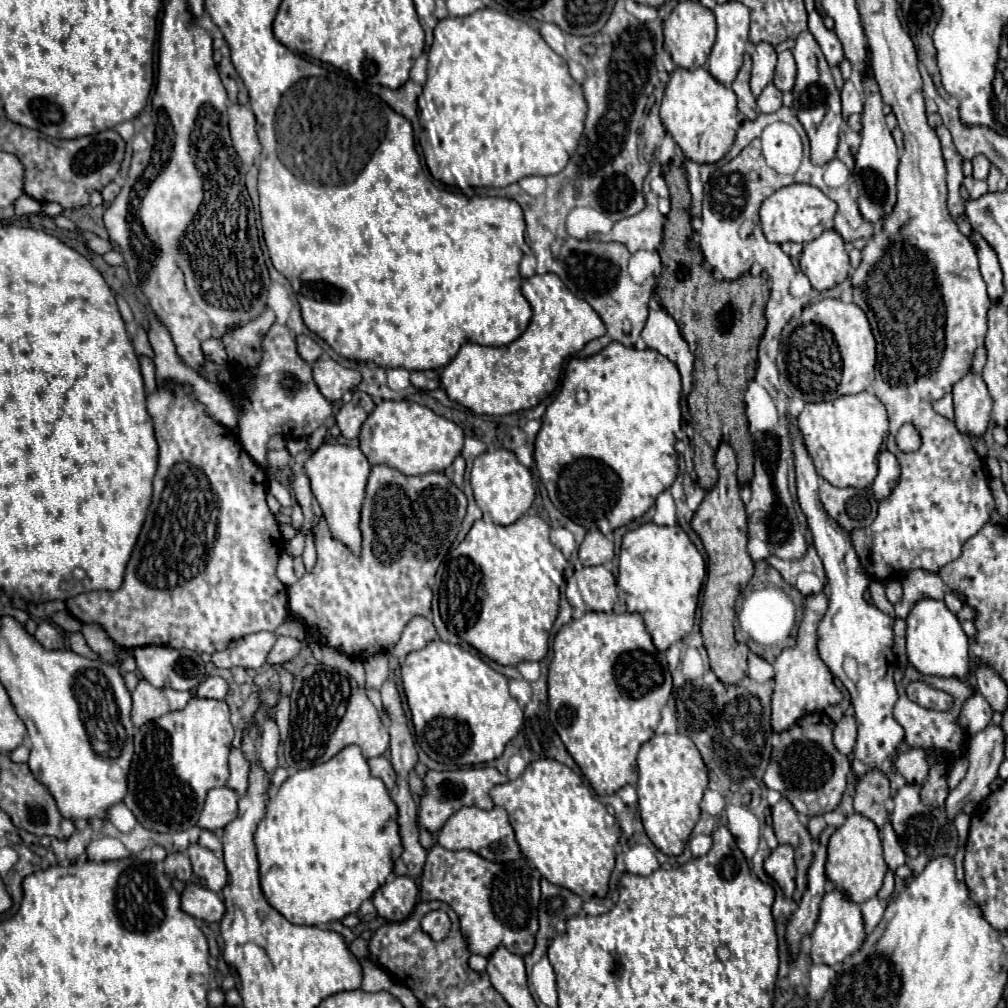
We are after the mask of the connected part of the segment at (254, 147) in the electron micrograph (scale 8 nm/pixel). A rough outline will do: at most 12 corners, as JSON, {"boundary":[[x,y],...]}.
{"boundary":[[230,105],[230,135],[244,165],[260,155],[256,117],[248,105]]}

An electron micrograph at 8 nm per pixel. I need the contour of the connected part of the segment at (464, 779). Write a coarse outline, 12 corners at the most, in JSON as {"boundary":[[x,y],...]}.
{"boundary":[[496,767],[426,771],[418,825],[438,831],[462,807],[492,809]]}

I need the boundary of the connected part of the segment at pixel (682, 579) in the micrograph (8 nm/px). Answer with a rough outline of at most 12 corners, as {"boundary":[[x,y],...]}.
{"boundary":[[680,525],[622,537],[618,587],[656,649],[692,631],[706,563]]}

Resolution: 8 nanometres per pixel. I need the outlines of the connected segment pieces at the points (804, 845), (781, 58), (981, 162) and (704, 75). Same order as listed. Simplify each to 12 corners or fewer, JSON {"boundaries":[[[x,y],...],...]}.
{"boundaries":[[[788,799],[772,807],[780,845],[796,853],[796,889],[804,893],[812,837]],[[790,51],[778,55],[776,89],[792,91],[796,63]],[[984,155],[972,159],[972,177],[986,181],[990,161]],[[704,67],[670,75],[660,117],[682,153],[720,161],[742,117]]]}

